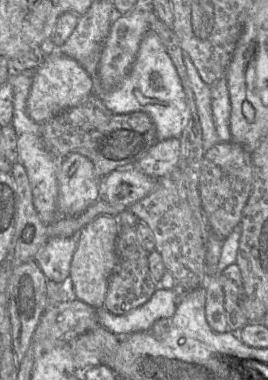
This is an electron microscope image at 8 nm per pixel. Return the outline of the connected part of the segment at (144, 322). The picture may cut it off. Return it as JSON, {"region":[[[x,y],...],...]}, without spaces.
{"region":[[[160,288],[143,305],[124,315],[115,315],[105,306],[97,308],[101,326],[120,338],[132,333],[148,332],[160,318],[172,318],[176,311],[176,295],[173,289]]]}

